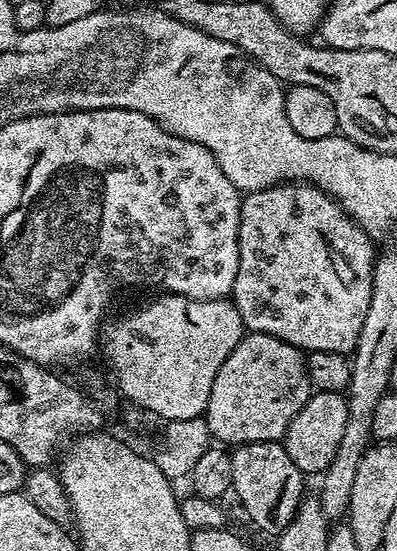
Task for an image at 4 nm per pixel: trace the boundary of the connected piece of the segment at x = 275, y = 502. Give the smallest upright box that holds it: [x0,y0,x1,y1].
[232,442,305,535]

